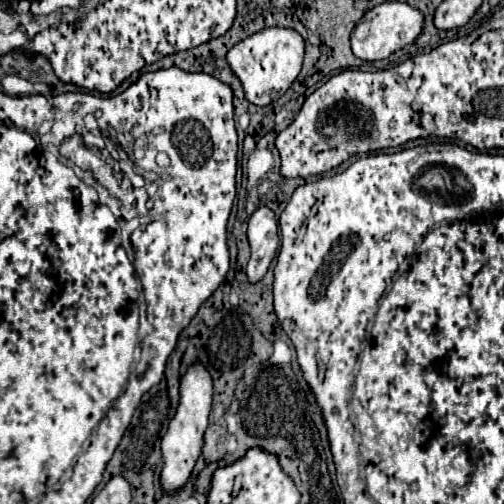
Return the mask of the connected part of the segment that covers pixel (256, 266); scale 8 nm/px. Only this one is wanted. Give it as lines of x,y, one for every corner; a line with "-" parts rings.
249,228
247,238
251,244
251,260
247,264
247,276
257,282
265,276
269,262
279,246
279,228

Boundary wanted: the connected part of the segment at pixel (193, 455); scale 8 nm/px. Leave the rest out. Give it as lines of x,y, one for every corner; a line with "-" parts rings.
197,360
181,376
179,406
177,406
175,416
169,422
169,428
167,428
167,434
163,436
163,442
161,442
161,452
165,458
165,466
161,472
161,484
167,492
175,492
187,482
187,478
195,466
195,460
201,454
203,434
205,434
207,424
209,424
211,400
213,400
213,378
211,378
207,366
201,360

